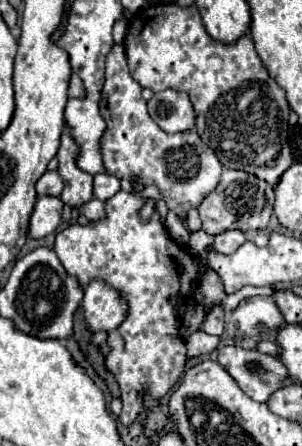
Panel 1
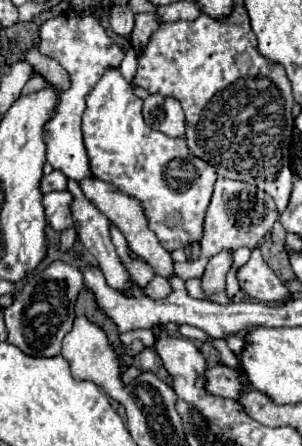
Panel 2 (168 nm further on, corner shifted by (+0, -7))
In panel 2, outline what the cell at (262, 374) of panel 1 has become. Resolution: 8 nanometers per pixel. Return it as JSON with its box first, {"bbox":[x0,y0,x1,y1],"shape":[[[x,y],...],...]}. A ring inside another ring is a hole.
{"bbox":[206,366,244,398],"shape":[[[214,366],[206,370],[206,392],[222,398],[238,398],[238,392],[242,392],[242,380],[244,372],[234,372],[228,366]]]}

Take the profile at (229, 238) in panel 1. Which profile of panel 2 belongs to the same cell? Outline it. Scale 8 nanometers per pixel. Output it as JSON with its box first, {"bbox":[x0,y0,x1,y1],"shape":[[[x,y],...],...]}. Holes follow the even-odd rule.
{"bbox":[202,252,232,304],"shape":[[[220,252],[208,260],[208,266],[202,274],[202,290],[204,296],[216,304],[228,304],[230,298],[226,296],[226,274],[232,266],[232,254]]]}

